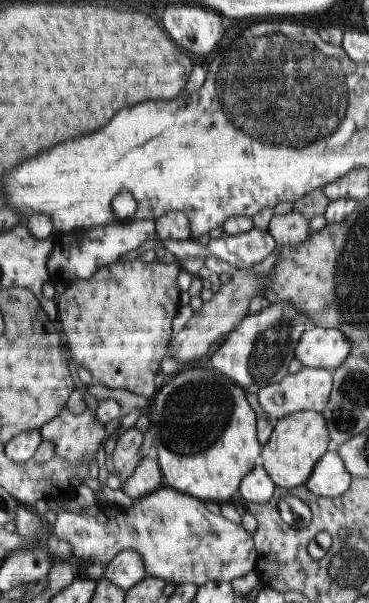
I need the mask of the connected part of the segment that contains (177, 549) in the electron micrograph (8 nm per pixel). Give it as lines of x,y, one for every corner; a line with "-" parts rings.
169,486
138,499
133,499
131,508
124,510
115,504
103,504
101,510
95,512
62,512
51,532
61,540
71,543
73,558
79,559
88,566
108,564
123,550
133,549
141,554
143,564
150,577
162,578
174,584
189,583
202,585
210,580
231,582
235,578
246,576
254,571
257,552
252,534
242,526
233,524
221,515
211,514
205,502
178,492

